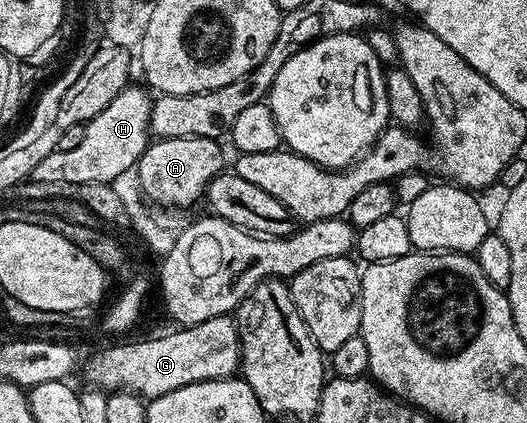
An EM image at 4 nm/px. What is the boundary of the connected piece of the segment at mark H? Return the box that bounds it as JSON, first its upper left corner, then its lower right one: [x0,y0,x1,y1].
[32,85,153,189]

